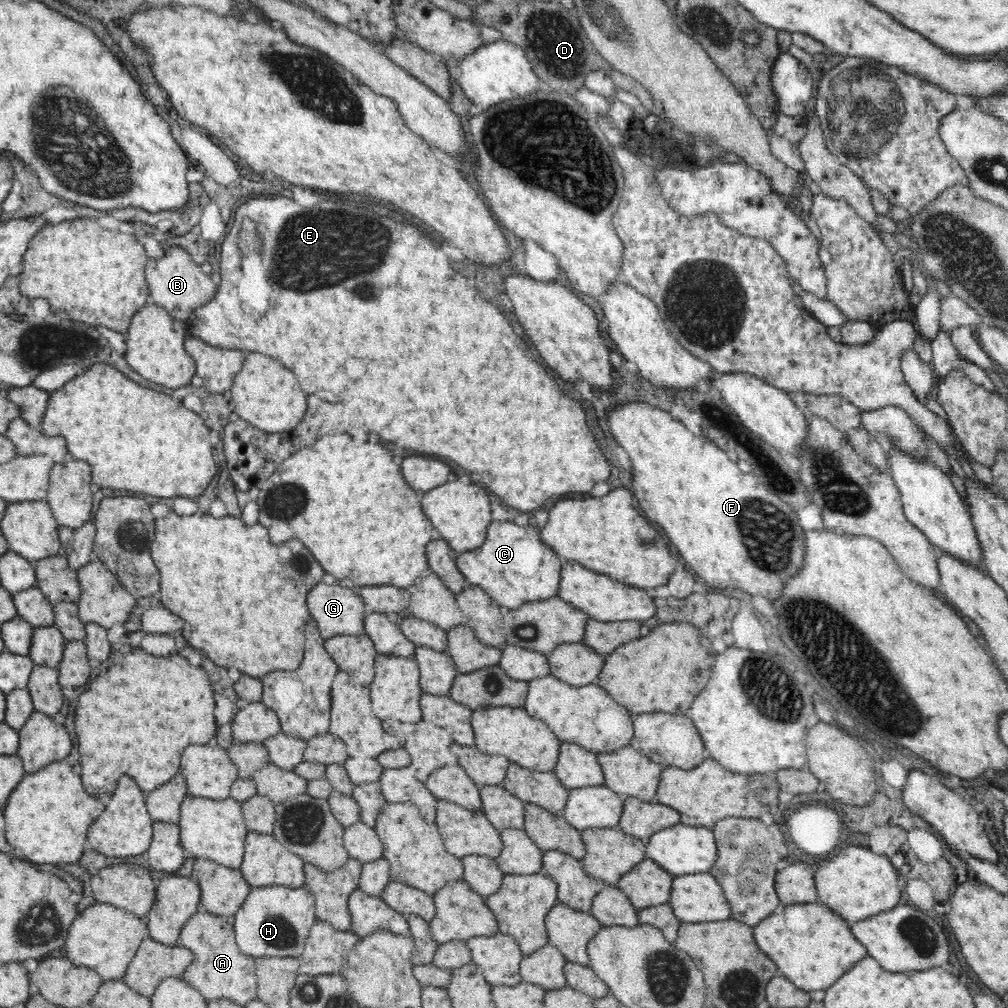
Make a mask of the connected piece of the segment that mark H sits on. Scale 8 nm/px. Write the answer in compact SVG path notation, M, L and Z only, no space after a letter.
M278 885L252 887L246 900L232 917L235 940L243 954L255 959L268 957L298 957L302 955L308 932L318 921L314 895L306 888Z

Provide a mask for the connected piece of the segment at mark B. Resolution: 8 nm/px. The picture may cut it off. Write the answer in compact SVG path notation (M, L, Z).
M174 245L161 258L150 257L146 262L145 275L150 287L149 302L162 307L172 318L184 322L198 307L206 304L216 294L217 285L211 275L204 274L200 264L182 247Z

